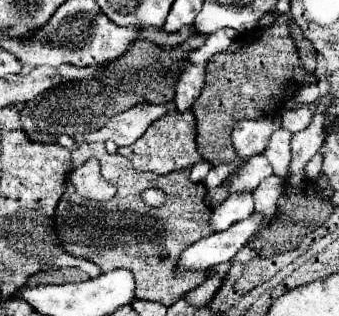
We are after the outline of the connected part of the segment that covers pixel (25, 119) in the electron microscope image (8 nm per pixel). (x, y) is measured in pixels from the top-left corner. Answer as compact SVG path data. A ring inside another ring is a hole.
M196 32L184 44L164 50L150 40L136 40L126 52L126 56L110 62L110 66L102 72L102 76L94 80L66 82L56 88L50 88L36 96L32 102L24 106L20 112L20 122L24 132L34 142L56 142L60 134L74 136L78 132L92 132L102 128L106 120L112 116L140 104L168 104L174 98L174 68L178 68L180 58L194 48L204 46L206 36ZM116 96L116 98L110 98Z

